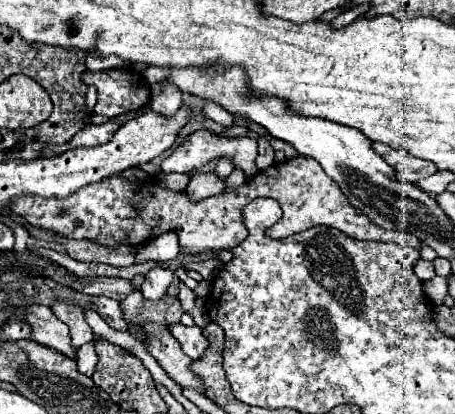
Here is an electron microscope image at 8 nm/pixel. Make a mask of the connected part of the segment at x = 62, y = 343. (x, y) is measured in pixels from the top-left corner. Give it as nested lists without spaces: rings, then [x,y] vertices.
[[[18,305],[16,315],[24,315],[32,325],[32,339],[50,349],[56,349],[68,357],[76,357],[76,349],[70,343],[68,327],[54,317],[46,305]]]

